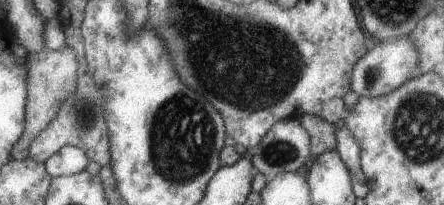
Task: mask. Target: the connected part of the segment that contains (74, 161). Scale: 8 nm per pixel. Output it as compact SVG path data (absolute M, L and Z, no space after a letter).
M67 145L46 160L45 164L52 177L62 177L83 172L91 161L81 147Z

